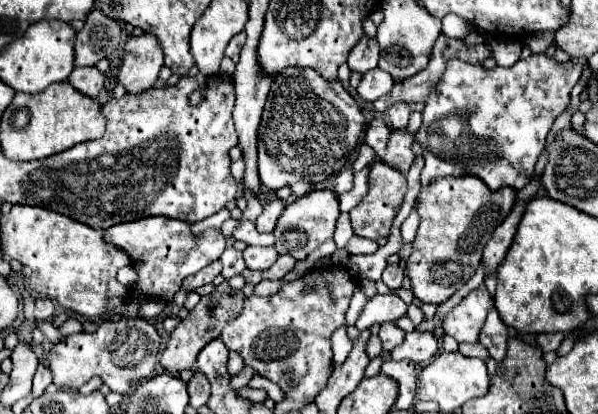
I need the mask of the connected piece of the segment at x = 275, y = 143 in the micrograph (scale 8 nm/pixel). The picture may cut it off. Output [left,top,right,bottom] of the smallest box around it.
[257,67,365,189]

